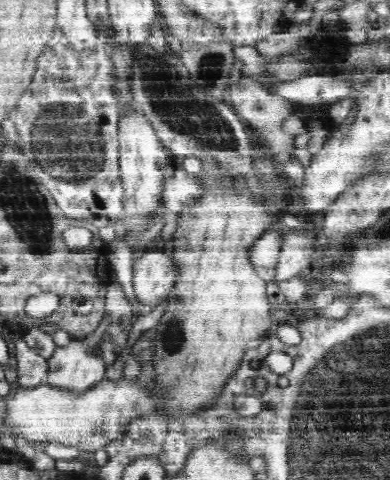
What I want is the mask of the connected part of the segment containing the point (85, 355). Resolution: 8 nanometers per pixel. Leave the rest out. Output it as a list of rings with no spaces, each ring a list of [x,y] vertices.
[[[80,340],[57,347],[48,359],[48,375],[43,385],[78,398],[105,380],[107,369],[100,357],[88,353],[89,347]]]

